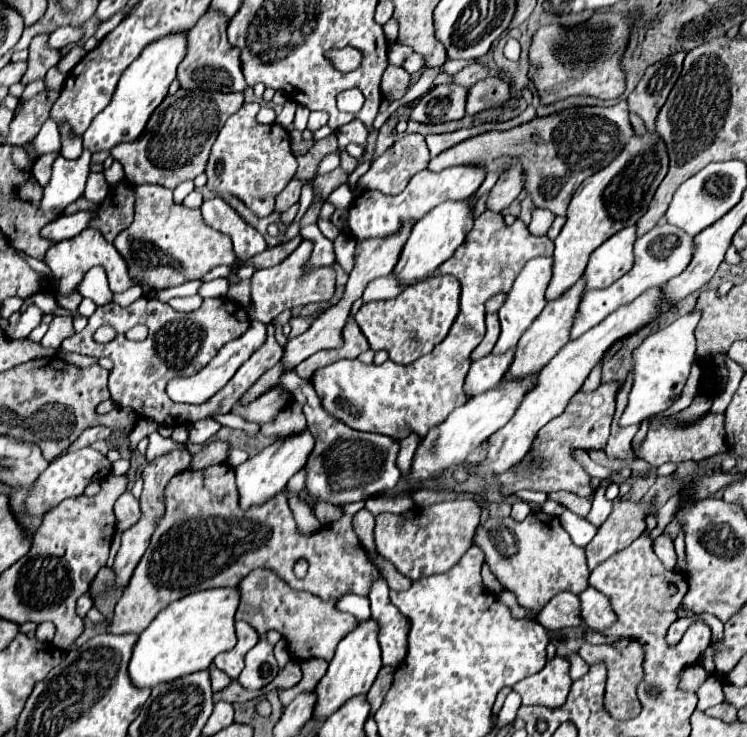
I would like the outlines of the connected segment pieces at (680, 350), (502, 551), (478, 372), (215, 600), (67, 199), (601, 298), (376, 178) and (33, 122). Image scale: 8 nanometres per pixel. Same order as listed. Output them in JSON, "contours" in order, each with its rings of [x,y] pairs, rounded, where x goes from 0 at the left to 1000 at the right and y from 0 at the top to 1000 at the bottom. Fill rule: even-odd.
{"contours":[[[[922,423],[912,431],[906,431],[901,440],[880,448],[863,464],[847,478],[847,505],[850,505],[850,518],[842,532],[842,548],[831,564],[831,578],[850,575],[853,570],[877,564],[888,556],[893,556],[901,545],[901,537],[912,535],[922,505],[925,494],[930,488],[930,456],[928,448],[936,437],[933,423]]],[[[714,695],[700,708],[684,703],[652,703],[636,725],[636,738],[649,749],[649,763],[671,795],[684,801],[695,820],[711,830],[724,828],[735,811],[754,801],[775,806],[786,798],[788,771],[783,746],[764,735],[743,700]]],[[[681,472],[673,480],[657,478],[657,480],[636,488],[625,507],[625,516],[622,516],[622,532],[628,537],[636,537],[636,535],[644,535],[644,532],[665,524],[665,518],[673,516],[676,497],[681,497],[681,491],[687,491],[687,472]]],[[[285,798],[272,803],[258,803],[210,833],[210,839],[199,847],[199,852],[186,863],[178,890],[173,898],[173,917],[183,934],[205,934],[213,925],[229,925],[248,915],[258,915],[266,909],[277,909],[285,901],[285,893],[296,885],[304,885],[315,877],[315,830],[323,817],[323,806],[317,798]]],[[[111,204],[106,217],[87,217],[87,214],[74,217],[68,247],[58,258],[55,271],[58,282],[84,285],[90,277],[111,266],[111,255],[119,239],[119,214],[122,206]]],[[[896,304],[877,307],[871,315],[861,318],[858,323],[853,323],[853,328],[850,328],[850,358],[847,358],[847,364],[834,377],[829,377],[826,383],[821,383],[815,391],[786,393],[783,396],[783,402],[778,407],[778,415],[775,415],[775,423],[770,429],[767,445],[764,445],[764,459],[767,461],[775,459],[788,445],[794,445],[805,434],[810,434],[829,415],[847,410],[863,393],[869,393],[874,388],[888,388],[901,374],[912,372],[920,364],[920,355],[928,350],[928,342],[930,342],[928,320],[917,318],[914,312],[906,312],[906,307],[896,307]]],[[[539,182],[521,204],[515,204],[481,244],[486,258],[505,258],[521,266],[539,261],[553,236],[569,231],[574,204],[564,182]]],[[[60,119],[58,125],[47,128],[41,136],[33,136],[28,141],[28,149],[17,157],[12,168],[12,183],[8,194],[12,197],[31,197],[43,189],[58,171],[58,166],[66,160],[66,149],[71,144],[71,136],[79,133],[82,122]]]]}

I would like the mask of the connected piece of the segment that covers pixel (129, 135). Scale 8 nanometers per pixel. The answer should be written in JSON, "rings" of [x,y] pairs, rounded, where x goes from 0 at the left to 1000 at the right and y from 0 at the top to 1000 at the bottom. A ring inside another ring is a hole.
{"rings":[[[250,43],[226,46],[226,52],[213,52],[210,57],[202,57],[186,73],[186,79],[162,100],[146,144],[124,160],[122,171],[111,182],[114,201],[119,201],[122,206],[133,206],[133,204],[149,204],[159,193],[183,190],[183,185],[191,179],[199,157],[216,141],[216,136],[224,130],[224,122],[226,122],[229,111],[234,109],[237,90],[248,79],[248,57],[250,57]]]}

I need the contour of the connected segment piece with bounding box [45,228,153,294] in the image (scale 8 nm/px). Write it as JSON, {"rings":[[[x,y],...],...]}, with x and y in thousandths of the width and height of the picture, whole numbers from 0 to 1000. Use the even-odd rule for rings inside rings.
{"rings":[[[116,309],[111,312],[106,320],[95,323],[95,326],[84,326],[84,328],[76,328],[66,342],[63,342],[63,350],[60,350],[63,361],[68,364],[74,380],[76,380],[76,388],[79,393],[74,396],[82,396],[82,399],[92,399],[92,396],[100,396],[103,385],[108,383],[108,377],[114,374],[114,369],[124,361],[135,361],[141,364],[143,369],[143,380],[146,380],[146,391],[149,396],[165,396],[170,393],[173,388],[189,388],[194,399],[205,399],[205,391],[197,388],[194,383],[183,383],[181,377],[173,374],[173,361],[167,355],[167,350],[162,350],[162,345],[154,339],[151,331],[146,331],[138,318],[133,312],[124,312],[124,309]],[[82,380],[84,380],[84,388],[82,388]]]}

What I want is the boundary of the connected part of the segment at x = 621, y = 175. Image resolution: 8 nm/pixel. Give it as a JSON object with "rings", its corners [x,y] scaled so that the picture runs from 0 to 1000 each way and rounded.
{"rings":[[[880,179],[847,185],[850,187],[837,195],[837,204],[831,204],[831,209],[826,209],[826,214],[815,220],[815,225],[788,239],[767,263],[759,282],[759,301],[743,326],[740,377],[732,391],[732,407],[743,407],[780,374],[786,353],[799,334],[805,334],[813,323],[818,323],[837,307],[847,307],[855,301],[858,290],[863,290],[863,285],[869,282],[880,252],[890,242],[896,214],[885,185]]]}

